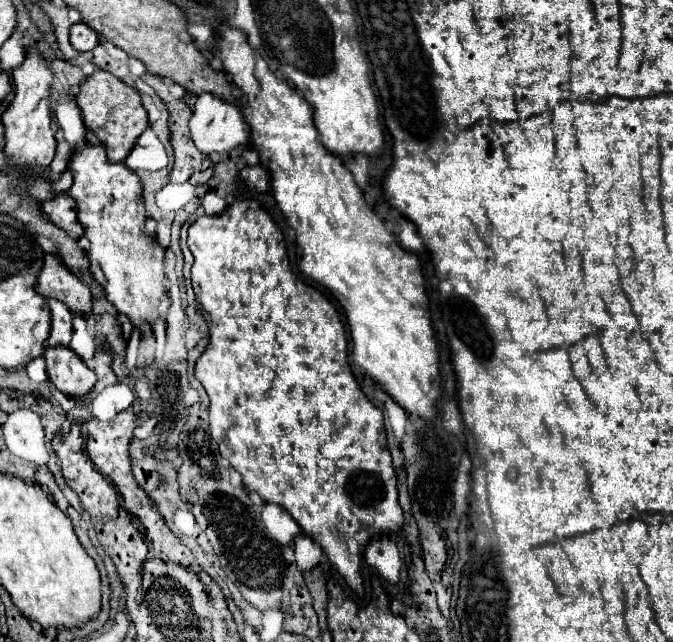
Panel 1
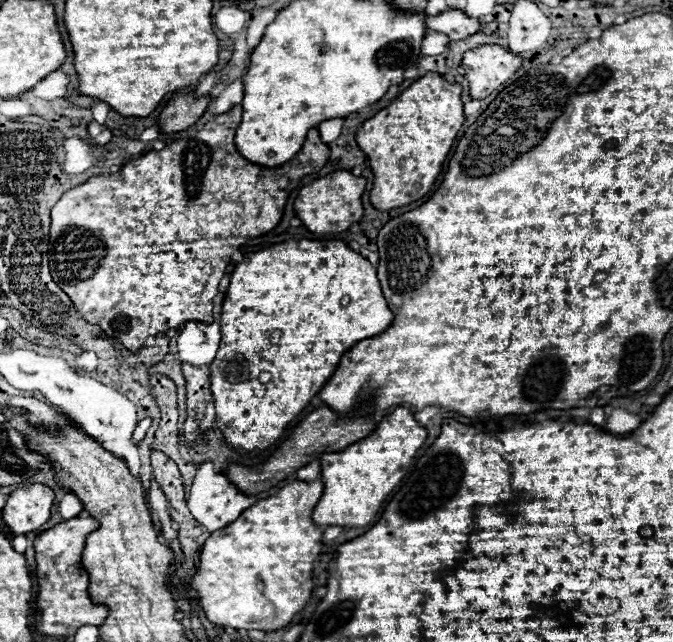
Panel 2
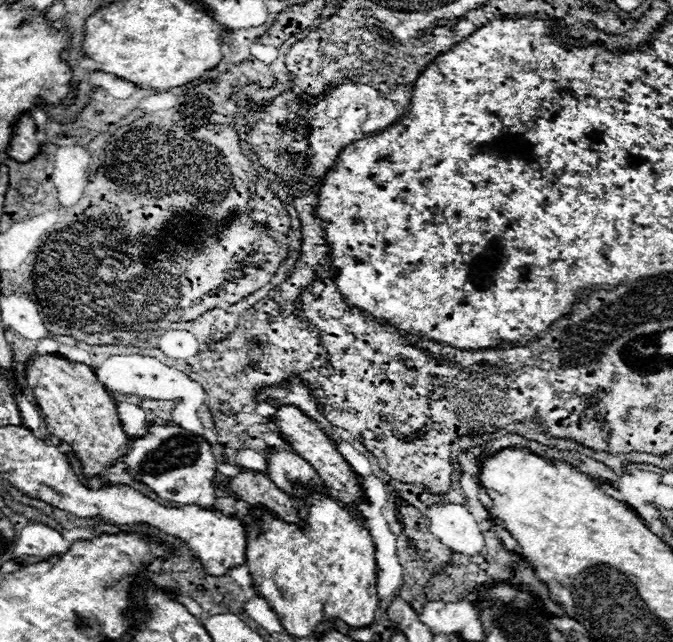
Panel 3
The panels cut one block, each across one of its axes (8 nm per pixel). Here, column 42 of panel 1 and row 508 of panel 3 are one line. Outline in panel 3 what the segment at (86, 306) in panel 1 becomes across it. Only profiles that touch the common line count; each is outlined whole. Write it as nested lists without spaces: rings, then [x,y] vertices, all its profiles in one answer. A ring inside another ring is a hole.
[[[254,470],[240,472],[236,478],[230,480],[230,490],[236,492],[250,506],[264,506],[276,518],[288,524],[298,524],[298,526],[304,524],[298,516],[292,498],[286,492],[282,492],[268,476],[260,472]]]

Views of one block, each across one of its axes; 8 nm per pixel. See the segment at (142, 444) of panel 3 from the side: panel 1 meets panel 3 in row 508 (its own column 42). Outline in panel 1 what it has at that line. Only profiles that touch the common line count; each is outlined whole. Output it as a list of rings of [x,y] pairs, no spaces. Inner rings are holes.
[[[56,194],[52,200],[46,200],[42,204],[42,212],[50,218],[50,222],[66,230],[72,238],[80,238],[84,234],[84,228],[76,216],[76,204],[68,194]]]

